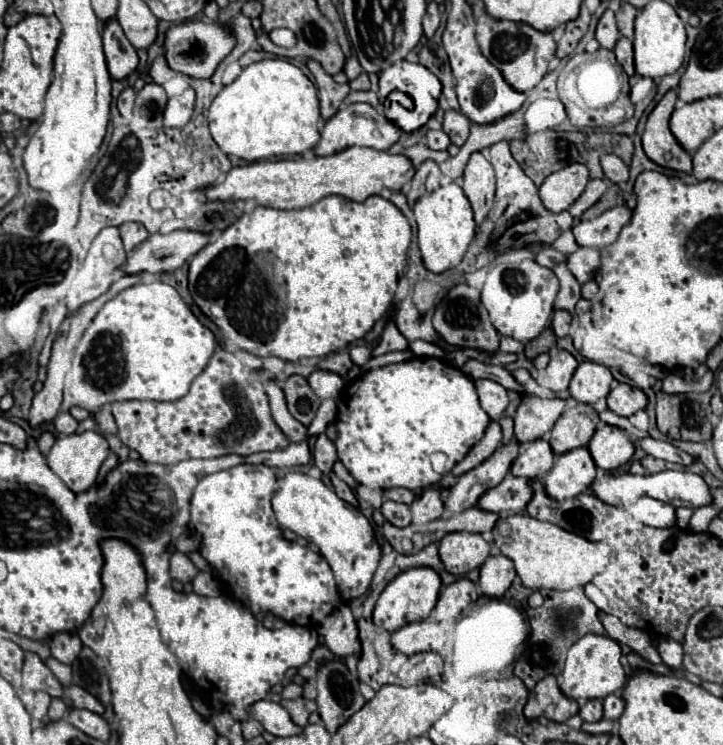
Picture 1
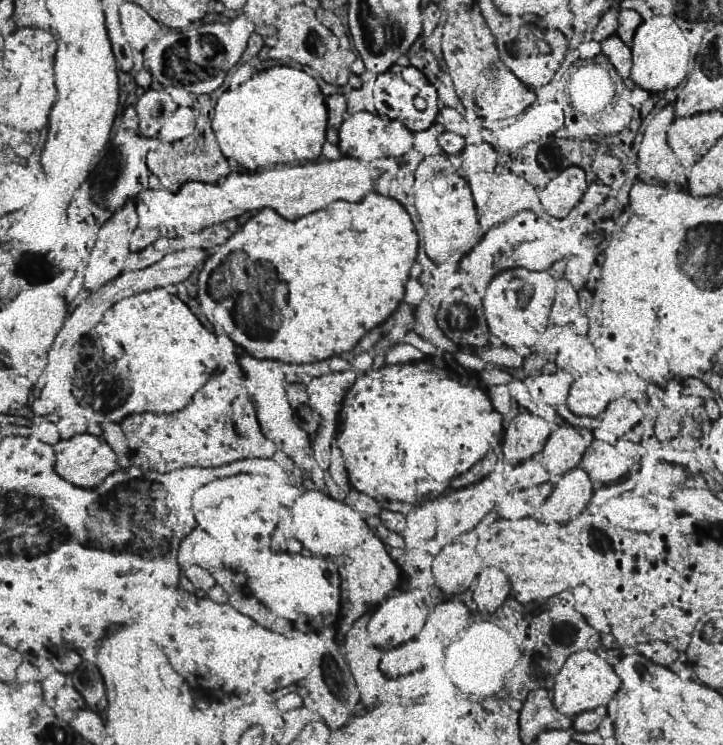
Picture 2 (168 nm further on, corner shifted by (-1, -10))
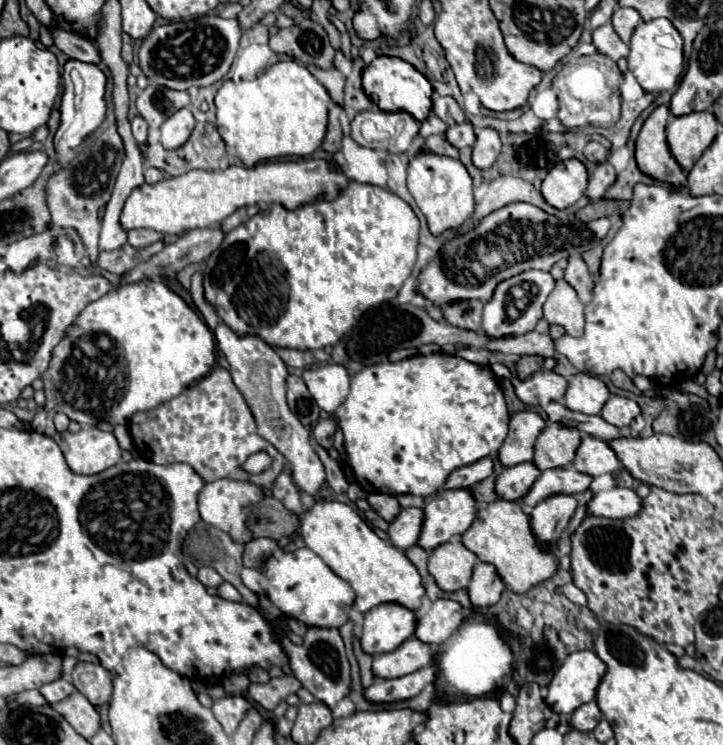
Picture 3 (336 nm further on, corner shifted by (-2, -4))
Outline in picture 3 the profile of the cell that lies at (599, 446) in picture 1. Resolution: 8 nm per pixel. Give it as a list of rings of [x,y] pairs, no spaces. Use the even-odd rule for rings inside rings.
[[[581,434],[581,444],[577,448],[573,464],[577,472],[589,474],[589,476],[609,474],[621,466],[615,452],[607,446],[607,442],[593,438],[589,434]]]

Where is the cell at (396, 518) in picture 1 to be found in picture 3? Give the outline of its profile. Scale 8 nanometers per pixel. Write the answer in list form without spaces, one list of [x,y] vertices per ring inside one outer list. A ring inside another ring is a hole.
[[[369,494],[367,502],[387,522],[391,522],[401,510],[397,496],[391,494]]]

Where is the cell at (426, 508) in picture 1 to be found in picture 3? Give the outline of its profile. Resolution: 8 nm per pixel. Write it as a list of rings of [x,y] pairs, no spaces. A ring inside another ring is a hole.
[[[405,508],[401,510],[393,522],[389,522],[387,536],[399,550],[407,550],[417,544],[419,532],[421,532],[423,512],[421,508]]]

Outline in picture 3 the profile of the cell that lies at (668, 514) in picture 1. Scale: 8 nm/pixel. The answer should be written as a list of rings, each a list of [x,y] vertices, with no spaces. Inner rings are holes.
[[[613,488],[607,492],[595,492],[585,506],[587,516],[629,518],[641,510],[641,498],[629,488]]]

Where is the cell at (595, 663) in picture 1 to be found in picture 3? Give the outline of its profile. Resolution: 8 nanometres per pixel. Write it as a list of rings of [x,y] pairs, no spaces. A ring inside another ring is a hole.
[[[581,650],[567,656],[547,686],[545,704],[557,714],[571,714],[579,704],[595,700],[595,690],[605,674],[605,664],[593,650]]]

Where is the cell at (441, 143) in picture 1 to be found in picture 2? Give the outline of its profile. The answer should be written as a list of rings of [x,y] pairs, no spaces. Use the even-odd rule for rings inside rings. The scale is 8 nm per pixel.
[[[442,132],[438,136],[438,146],[442,148],[444,154],[458,154],[462,150],[462,144],[464,144],[464,138],[452,132]]]

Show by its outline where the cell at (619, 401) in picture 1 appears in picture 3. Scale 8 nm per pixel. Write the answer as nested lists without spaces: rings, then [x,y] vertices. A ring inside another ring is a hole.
[[[611,396],[601,410],[601,418],[617,428],[629,426],[637,414],[641,414],[637,402],[623,396]]]

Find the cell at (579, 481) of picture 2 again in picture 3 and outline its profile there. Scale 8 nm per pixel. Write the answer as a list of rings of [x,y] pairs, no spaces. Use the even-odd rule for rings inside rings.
[[[551,496],[539,502],[531,512],[531,532],[543,546],[555,546],[577,508],[575,496]]]

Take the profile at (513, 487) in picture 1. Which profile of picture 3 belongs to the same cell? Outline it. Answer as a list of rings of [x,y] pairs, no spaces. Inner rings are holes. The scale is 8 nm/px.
[[[551,468],[545,470],[537,482],[531,486],[529,494],[523,498],[523,502],[527,506],[535,506],[541,500],[553,496],[553,494],[581,494],[591,486],[591,476],[589,474],[581,474],[577,470],[571,468]]]

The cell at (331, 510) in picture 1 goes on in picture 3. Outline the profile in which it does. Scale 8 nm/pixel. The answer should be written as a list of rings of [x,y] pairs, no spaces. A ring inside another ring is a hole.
[[[317,502],[303,514],[301,536],[305,546],[319,554],[357,594],[353,608],[361,614],[383,602],[395,602],[407,610],[419,610],[425,588],[415,564],[395,546],[381,540],[349,506],[341,502]]]

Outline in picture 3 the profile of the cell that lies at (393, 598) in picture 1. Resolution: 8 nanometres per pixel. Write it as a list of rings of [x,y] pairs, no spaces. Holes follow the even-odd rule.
[[[381,604],[365,614],[361,648],[365,654],[393,652],[415,632],[415,612],[399,604]]]

